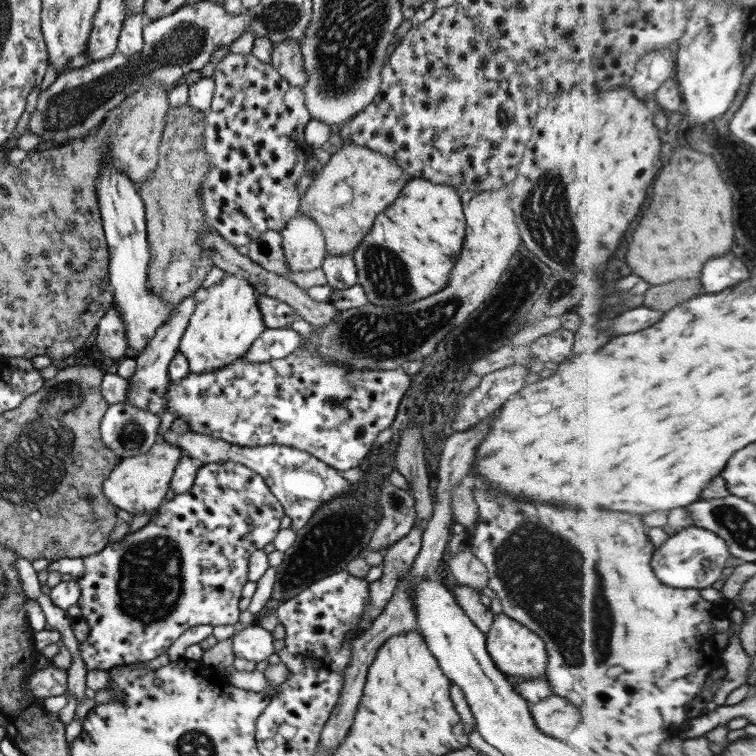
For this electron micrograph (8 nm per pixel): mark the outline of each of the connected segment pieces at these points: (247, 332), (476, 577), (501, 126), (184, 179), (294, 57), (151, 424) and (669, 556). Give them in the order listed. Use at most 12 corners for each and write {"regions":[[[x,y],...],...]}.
{"regions":[[[225,273],[178,342],[193,374],[243,358],[266,329],[259,294]],[[469,549],[449,553],[447,566],[459,586],[480,593],[486,568]],[[434,10],[337,133],[408,178],[507,186],[538,94]],[[170,107],[158,163],[134,183],[149,246],[146,288],[177,304],[211,259],[198,188],[204,113]],[[297,41],[271,43],[269,64],[300,90],[306,83]],[[115,403],[102,443],[120,459],[157,442],[159,415]],[[697,526],[671,535],[652,566],[667,586],[703,589],[732,556]]]}

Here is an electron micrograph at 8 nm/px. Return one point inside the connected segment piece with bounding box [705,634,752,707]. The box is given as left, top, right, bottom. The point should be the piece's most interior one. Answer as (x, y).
(737, 662)

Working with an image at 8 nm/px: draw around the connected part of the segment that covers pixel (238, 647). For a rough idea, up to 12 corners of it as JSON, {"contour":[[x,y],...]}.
{"contour":[[249,624],[231,636],[237,658],[261,662],[273,653],[273,637]]}

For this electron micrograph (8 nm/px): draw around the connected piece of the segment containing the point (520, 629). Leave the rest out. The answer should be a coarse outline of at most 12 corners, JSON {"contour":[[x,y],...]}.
{"contour":[[494,614],[484,645],[505,676],[545,676],[544,642]]}

